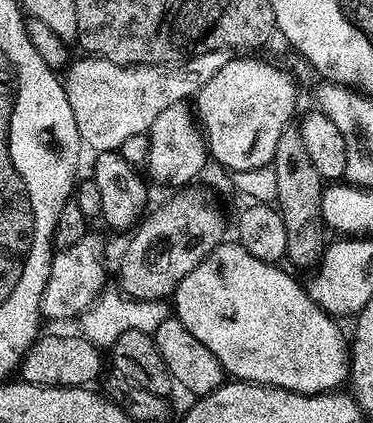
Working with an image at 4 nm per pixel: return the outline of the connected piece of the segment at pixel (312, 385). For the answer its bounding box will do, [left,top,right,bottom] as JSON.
[174,244,346,394]

